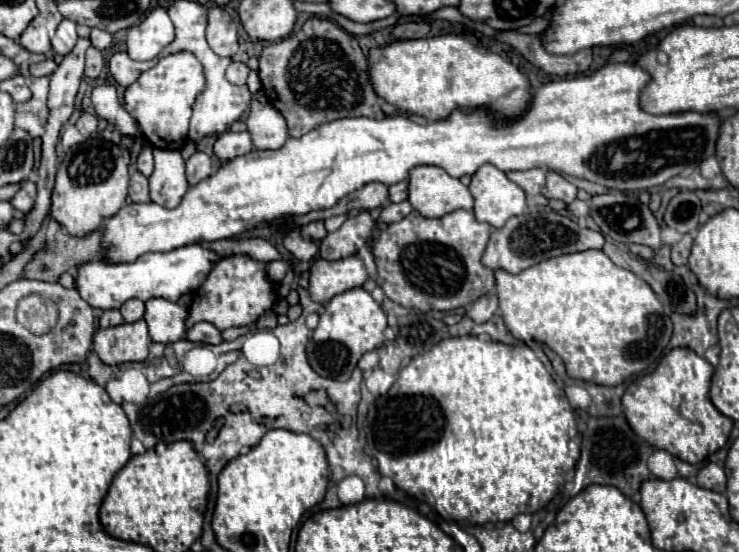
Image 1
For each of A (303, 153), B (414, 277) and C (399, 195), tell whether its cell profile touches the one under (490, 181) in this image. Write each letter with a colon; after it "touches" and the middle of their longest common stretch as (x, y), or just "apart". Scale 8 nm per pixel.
A: touches (493, 166)
B: touches (480, 220)
C: apart

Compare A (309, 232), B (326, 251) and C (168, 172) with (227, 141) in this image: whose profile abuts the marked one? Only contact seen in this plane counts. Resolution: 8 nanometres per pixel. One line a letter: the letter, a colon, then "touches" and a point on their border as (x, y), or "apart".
A: apart
B: apart
C: apart

